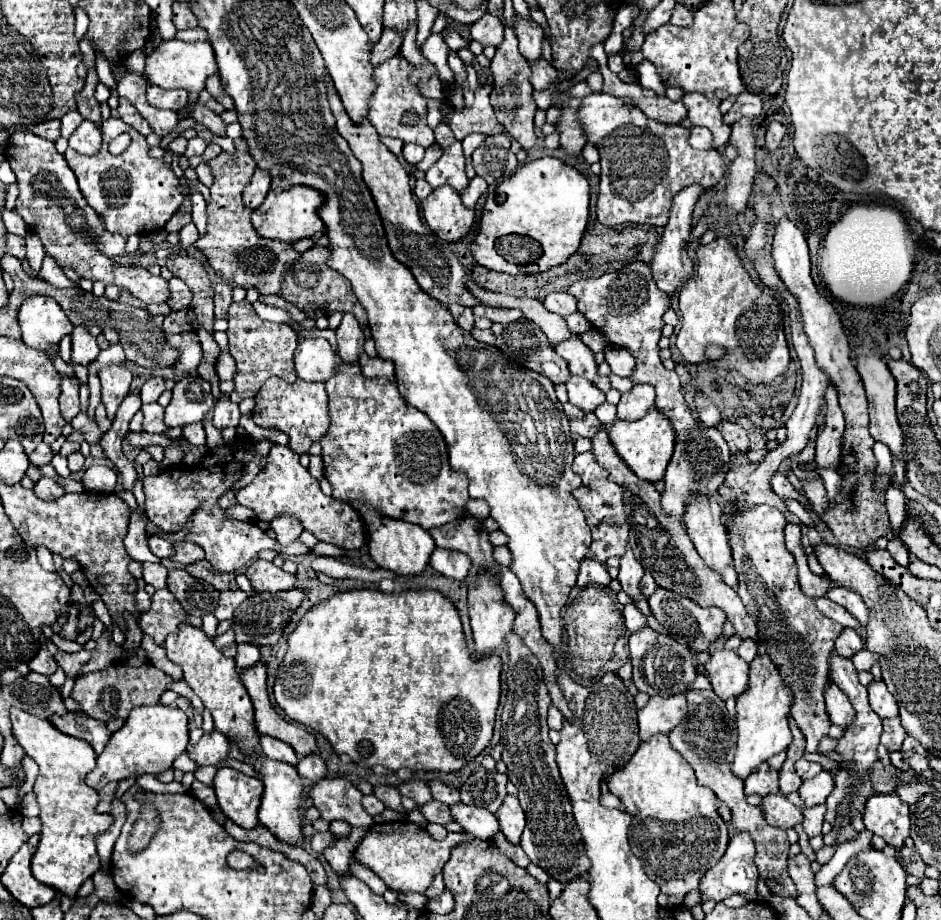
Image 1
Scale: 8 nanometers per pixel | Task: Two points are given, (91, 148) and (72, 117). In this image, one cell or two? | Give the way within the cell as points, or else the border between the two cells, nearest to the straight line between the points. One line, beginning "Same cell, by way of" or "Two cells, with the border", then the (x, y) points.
Two cells, with the border (69, 139), (70, 136), (72, 136), (72, 134), (76, 131), (76, 128), (78, 128), (78, 126), (80, 126), (80, 124), (83, 122), (83, 119)

